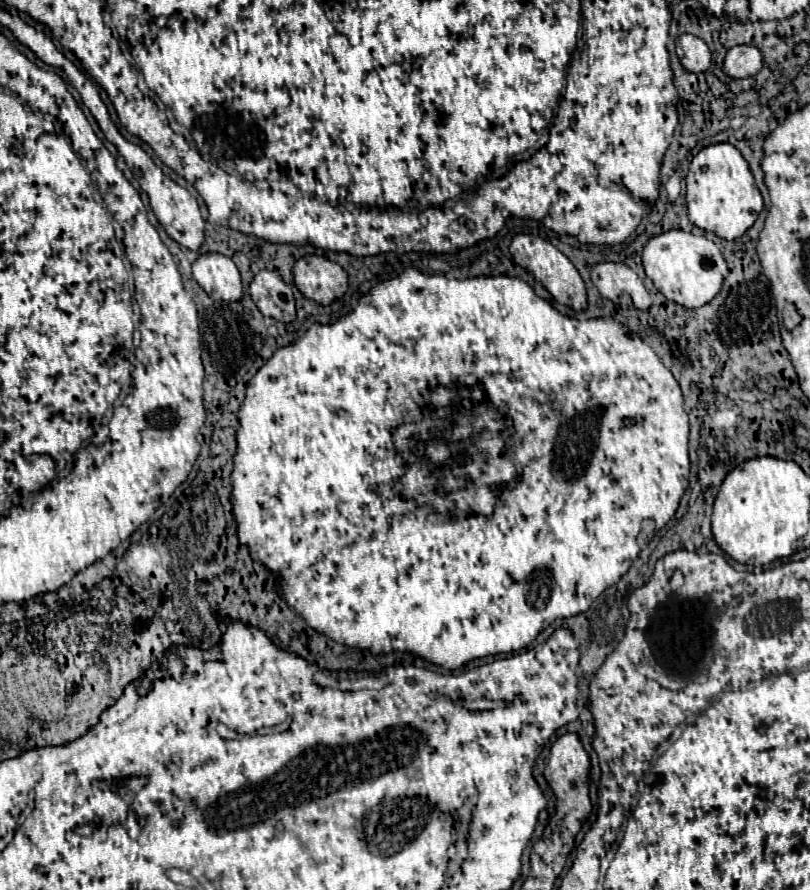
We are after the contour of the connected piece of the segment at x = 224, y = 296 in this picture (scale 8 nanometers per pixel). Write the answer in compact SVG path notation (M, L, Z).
M201 254L193 264L193 278L211 298L235 302L243 296L239 270L223 254Z

